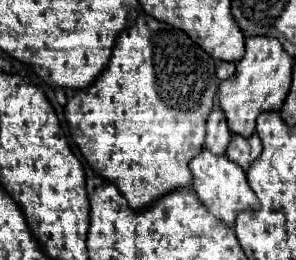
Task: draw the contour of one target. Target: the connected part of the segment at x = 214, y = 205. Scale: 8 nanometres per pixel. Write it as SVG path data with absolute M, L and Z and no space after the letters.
M203 148L191 162L189 162L191 174L193 174L193 190L197 192L199 200L209 208L211 214L215 214L221 222L233 226L237 212L245 208L257 208L257 198L253 196L253 190L247 184L247 176L239 164L229 160L225 154L213 154L211 150Z

